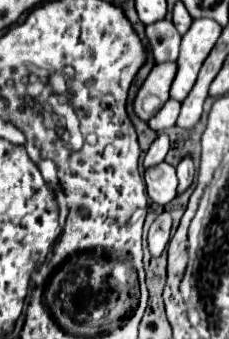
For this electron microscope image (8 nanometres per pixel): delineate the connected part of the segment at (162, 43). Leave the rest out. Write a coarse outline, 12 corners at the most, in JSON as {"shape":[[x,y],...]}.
{"shape":[[170,20],[146,26],[156,64],[176,62],[180,34]]}

